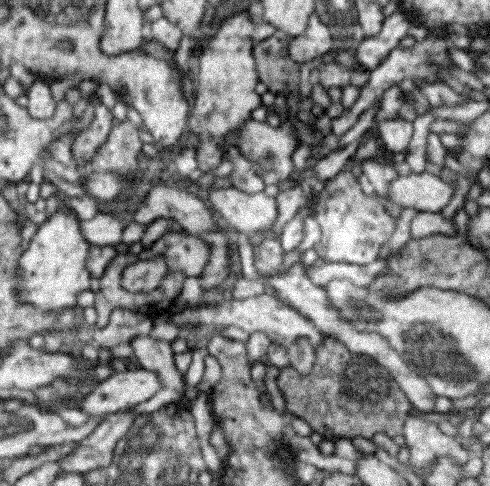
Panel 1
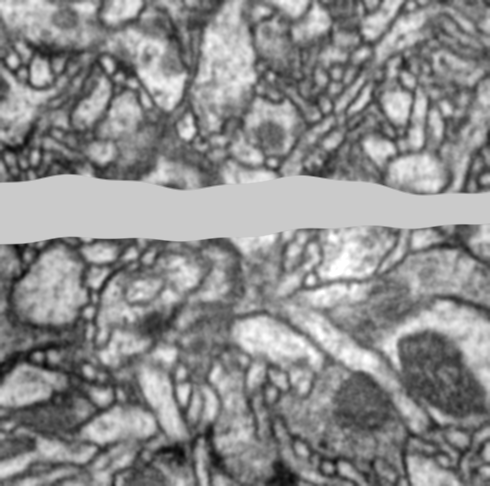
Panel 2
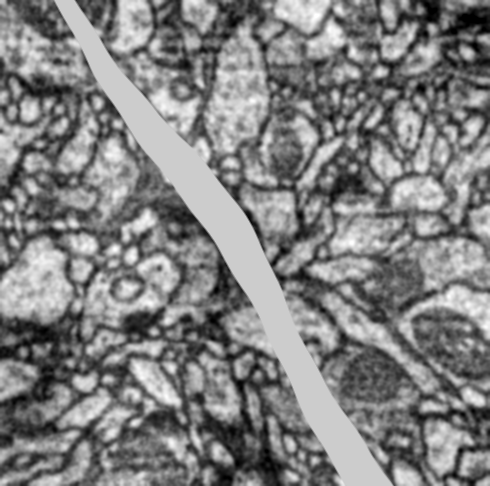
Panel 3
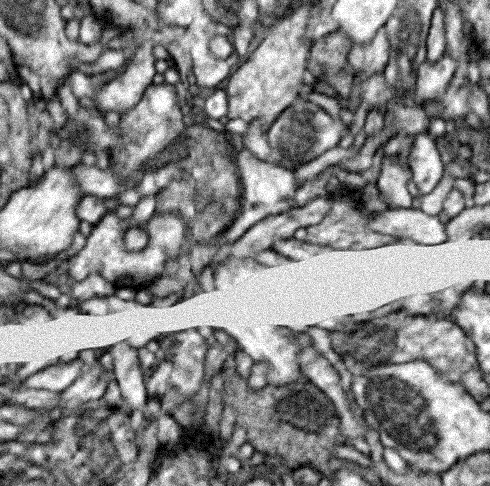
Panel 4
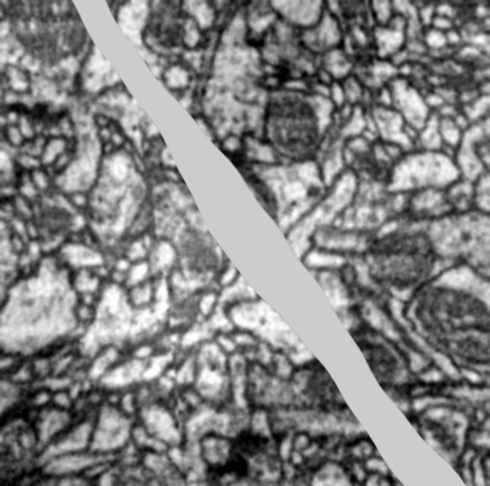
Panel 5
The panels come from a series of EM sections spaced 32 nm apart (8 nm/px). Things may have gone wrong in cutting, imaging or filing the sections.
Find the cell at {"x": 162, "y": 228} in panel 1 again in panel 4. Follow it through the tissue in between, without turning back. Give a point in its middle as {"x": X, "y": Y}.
{"x": 142, "y": 213}

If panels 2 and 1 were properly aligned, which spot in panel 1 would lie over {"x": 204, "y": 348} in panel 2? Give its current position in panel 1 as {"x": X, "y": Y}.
{"x": 204, "y": 329}

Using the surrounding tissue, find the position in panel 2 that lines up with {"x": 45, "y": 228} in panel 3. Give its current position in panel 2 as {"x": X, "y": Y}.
{"x": 59, "y": 244}

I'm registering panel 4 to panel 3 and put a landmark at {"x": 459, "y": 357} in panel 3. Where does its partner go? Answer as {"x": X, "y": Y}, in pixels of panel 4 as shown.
{"x": 396, "y": 422}

